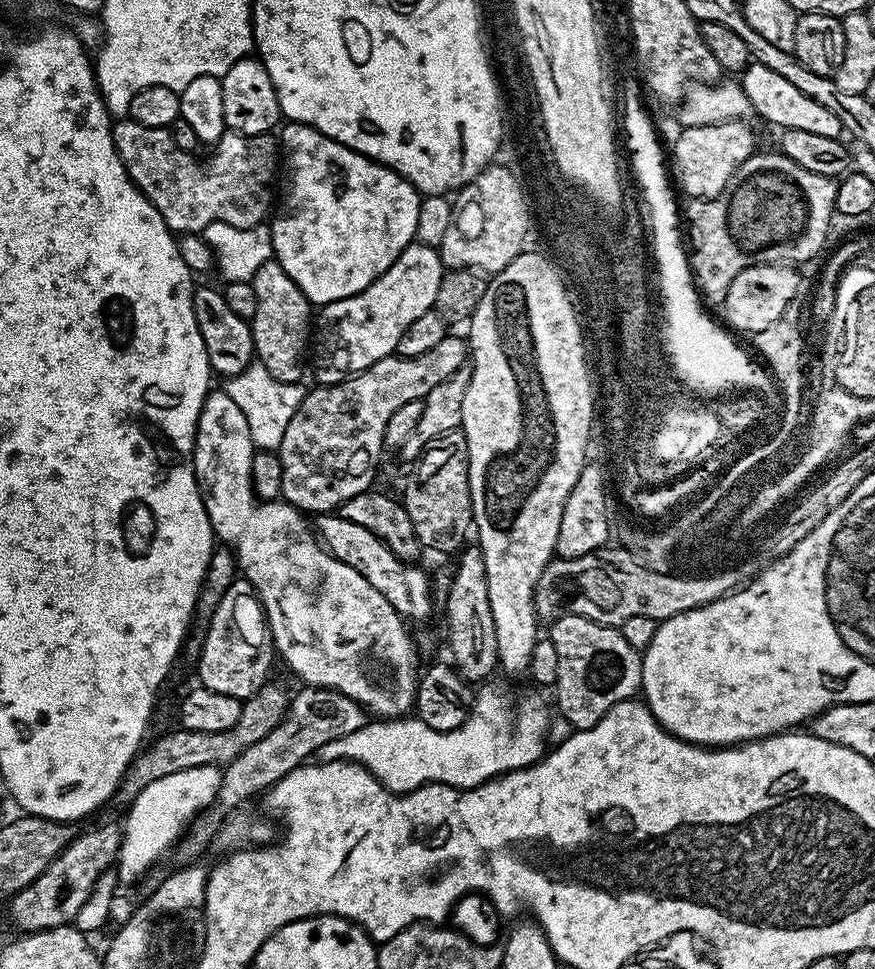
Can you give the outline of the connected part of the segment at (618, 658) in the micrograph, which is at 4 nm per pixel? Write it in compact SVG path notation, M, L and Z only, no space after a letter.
M559 616L551 621L547 639L554 642L558 650L558 678L554 685L556 704L560 707L559 715L564 717L571 727L583 730L594 726L618 702L633 699L642 688L642 656L626 638L622 638L619 627L610 624L599 624L590 618L581 616Z

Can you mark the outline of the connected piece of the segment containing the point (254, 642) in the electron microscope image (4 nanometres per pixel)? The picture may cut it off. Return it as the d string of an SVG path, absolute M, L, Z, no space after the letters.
M237 578L230 590L222 594L222 602L218 602L203 636L198 657L199 683L203 687L215 690L218 694L230 694L230 698L238 698L243 702L249 700L263 684L269 683L274 645L264 608L247 580Z

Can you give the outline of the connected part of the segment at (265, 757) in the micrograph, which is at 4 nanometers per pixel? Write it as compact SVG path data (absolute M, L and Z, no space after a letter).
M311 686L301 687L301 692L291 697L288 705L288 712L284 716L282 722L278 722L278 726L274 726L274 730L270 730L270 734L266 734L266 738L262 738L262 742L254 742L254 746L249 746L247 750L242 750L242 754L238 754L238 758L234 758L234 762L223 765L222 775L220 778L220 789L213 800L210 807L204 809L195 820L188 826L188 831L184 833L178 847L175 849L176 864L180 866L188 866L196 860L204 852L204 847L211 840L215 841L222 831L224 819L243 802L247 796L256 796L267 793L279 780L286 778L286 774L290 774L294 769L299 768L301 764L311 761L312 756L319 753L328 744L332 744L335 739L341 739L346 734L354 734L354 730L362 730L362 726L366 722L366 709L364 705L359 704L357 700L351 700L346 694L341 692L332 692L328 688L314 688Z

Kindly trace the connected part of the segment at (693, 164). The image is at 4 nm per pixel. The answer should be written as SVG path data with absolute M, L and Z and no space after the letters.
M727 120L721 124L694 126L681 131L672 148L672 158L670 154L670 172L675 183L680 183L685 197L709 200L722 194L738 166L757 151L756 136L746 125L744 120Z

